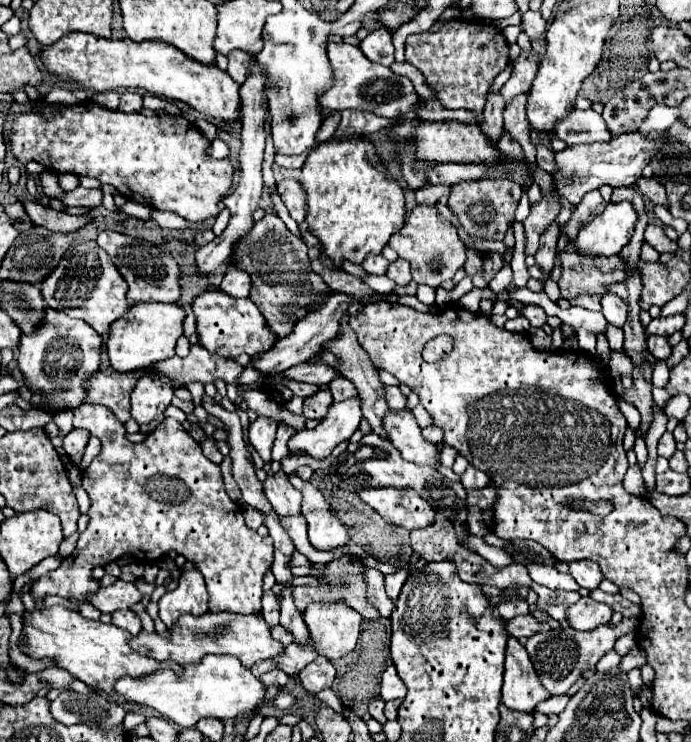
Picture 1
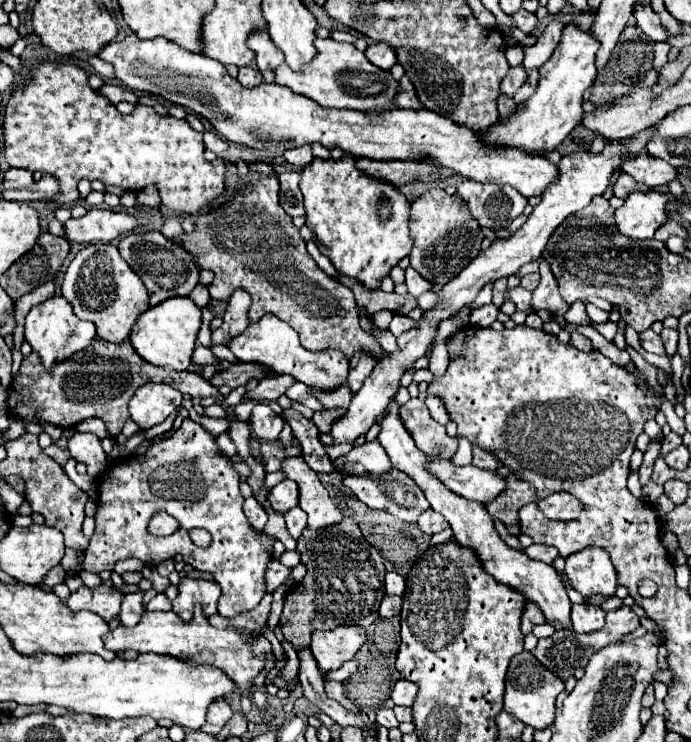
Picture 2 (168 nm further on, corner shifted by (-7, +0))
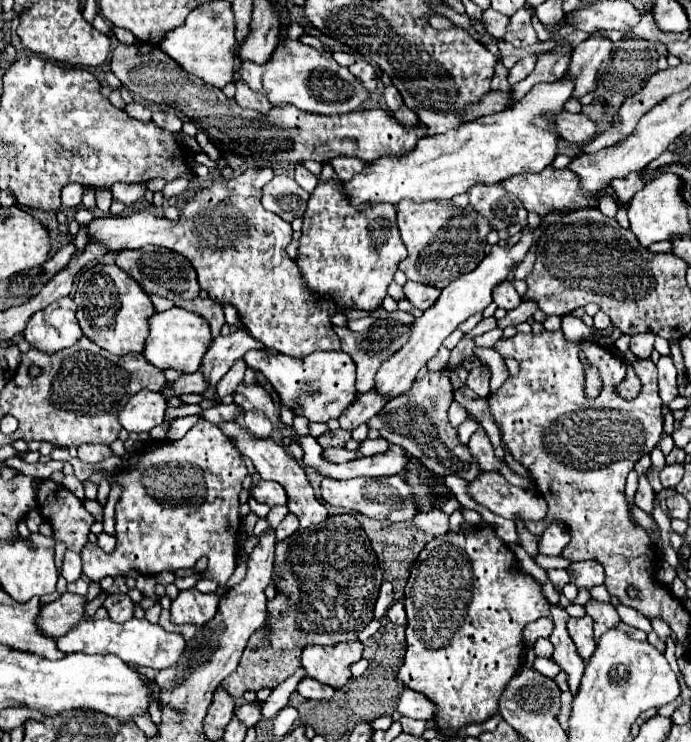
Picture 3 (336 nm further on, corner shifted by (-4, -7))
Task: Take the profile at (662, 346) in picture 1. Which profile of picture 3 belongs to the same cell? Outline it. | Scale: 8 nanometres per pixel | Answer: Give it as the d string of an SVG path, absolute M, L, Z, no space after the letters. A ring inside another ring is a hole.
M638 334L630 342L630 352L638 358L650 358L654 350L654 334Z

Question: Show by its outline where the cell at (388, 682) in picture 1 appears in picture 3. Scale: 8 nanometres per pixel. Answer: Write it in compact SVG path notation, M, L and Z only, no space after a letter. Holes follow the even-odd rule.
M406 688L398 700L398 712L408 718L432 720L434 718L434 704L426 696Z

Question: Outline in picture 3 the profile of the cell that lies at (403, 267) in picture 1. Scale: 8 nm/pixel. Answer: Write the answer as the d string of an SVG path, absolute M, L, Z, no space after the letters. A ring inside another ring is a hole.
M410 280L404 284L404 296L418 310L430 308L430 304L434 304L434 300L438 298L438 292L440 292L438 288L430 288L430 286L424 286L424 284L414 284Z

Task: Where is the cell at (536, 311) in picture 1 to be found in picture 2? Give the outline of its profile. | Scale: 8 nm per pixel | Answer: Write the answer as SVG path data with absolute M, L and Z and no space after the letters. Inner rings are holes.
M513 287L513 289L509 289L509 299L517 305L519 311L531 313L531 293L525 291L523 287Z

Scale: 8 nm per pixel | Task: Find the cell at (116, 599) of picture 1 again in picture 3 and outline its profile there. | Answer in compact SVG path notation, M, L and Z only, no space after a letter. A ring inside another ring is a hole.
M62 594L58 600L44 604L38 616L38 626L48 632L48 636L60 638L72 628L76 628L82 620L86 620L86 596L80 594Z

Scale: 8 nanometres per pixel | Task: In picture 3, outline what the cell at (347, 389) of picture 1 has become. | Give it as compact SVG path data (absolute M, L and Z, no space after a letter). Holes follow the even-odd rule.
M388 318L388 322L376 322L366 332L352 332L346 328L336 328L336 332L338 332L338 338L342 342L342 350L348 352L356 364L356 390L370 392L374 388L374 374L376 374L378 366L386 358L390 358L394 352L398 352L398 348L402 348L402 344L406 344L408 334L410 334L410 326L400 324L394 318Z

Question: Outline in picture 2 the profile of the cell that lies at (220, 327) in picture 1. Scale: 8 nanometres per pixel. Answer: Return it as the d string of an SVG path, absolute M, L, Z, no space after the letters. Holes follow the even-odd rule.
M265 315L261 321L249 325L245 333L233 337L233 341L229 341L229 349L239 361L263 363L277 375L291 375L305 385L313 385L313 389L337 389L337 385L345 383L345 377L349 373L349 361L343 353L337 353L337 349L323 349L321 353L303 349L297 331L293 331L289 325L285 325L285 321L273 315Z

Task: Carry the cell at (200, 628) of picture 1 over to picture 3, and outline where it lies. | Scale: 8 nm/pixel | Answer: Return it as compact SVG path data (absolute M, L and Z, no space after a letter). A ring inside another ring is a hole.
M132 618L126 624L118 624L114 620L86 620L78 628L72 628L66 636L58 638L58 648L62 652L84 652L84 654L116 654L126 664L146 666L154 670L170 668L180 662L186 652L186 640L182 634L166 632L158 624L148 622L146 618Z

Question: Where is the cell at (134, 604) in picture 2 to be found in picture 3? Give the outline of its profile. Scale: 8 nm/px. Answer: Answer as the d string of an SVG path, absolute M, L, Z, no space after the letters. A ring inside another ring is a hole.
M110 594L104 602L104 608L110 614L110 620L116 622L128 622L134 616L136 604L130 600L128 594Z

